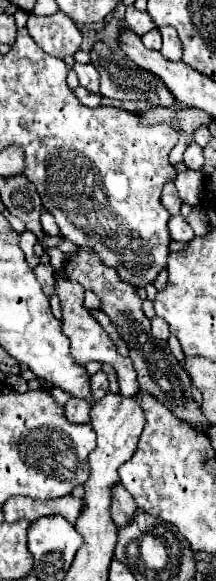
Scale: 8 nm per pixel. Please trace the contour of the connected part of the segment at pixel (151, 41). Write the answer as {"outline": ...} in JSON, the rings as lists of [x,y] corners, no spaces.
{"outline":[[[158,29],[148,31],[148,33],[142,37],[142,43],[144,43],[148,49],[160,49],[160,43],[162,43],[160,31],[158,31]]]}

